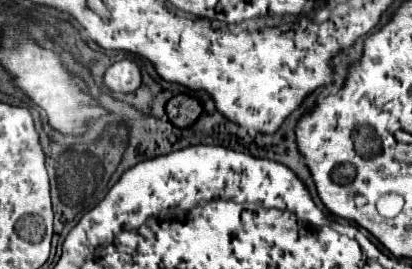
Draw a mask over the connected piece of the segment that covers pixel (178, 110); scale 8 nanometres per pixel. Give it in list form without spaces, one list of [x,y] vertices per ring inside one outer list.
[[[176,95],[166,103],[166,115],[172,125],[188,127],[192,125],[202,113],[200,103],[190,95]]]

